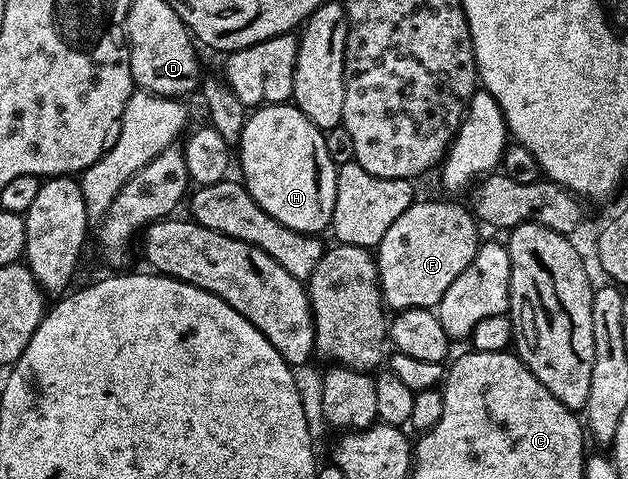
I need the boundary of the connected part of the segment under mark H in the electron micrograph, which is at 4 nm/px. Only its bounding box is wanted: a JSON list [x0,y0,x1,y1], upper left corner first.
[236,103,338,235]

